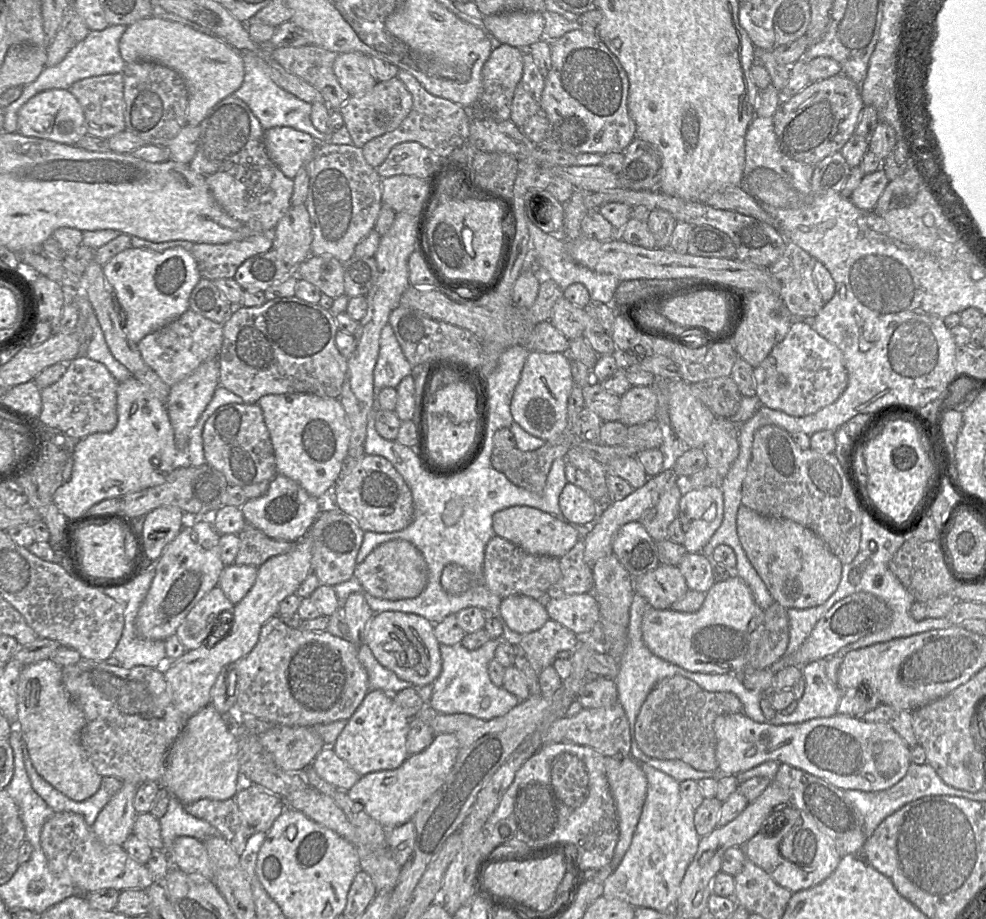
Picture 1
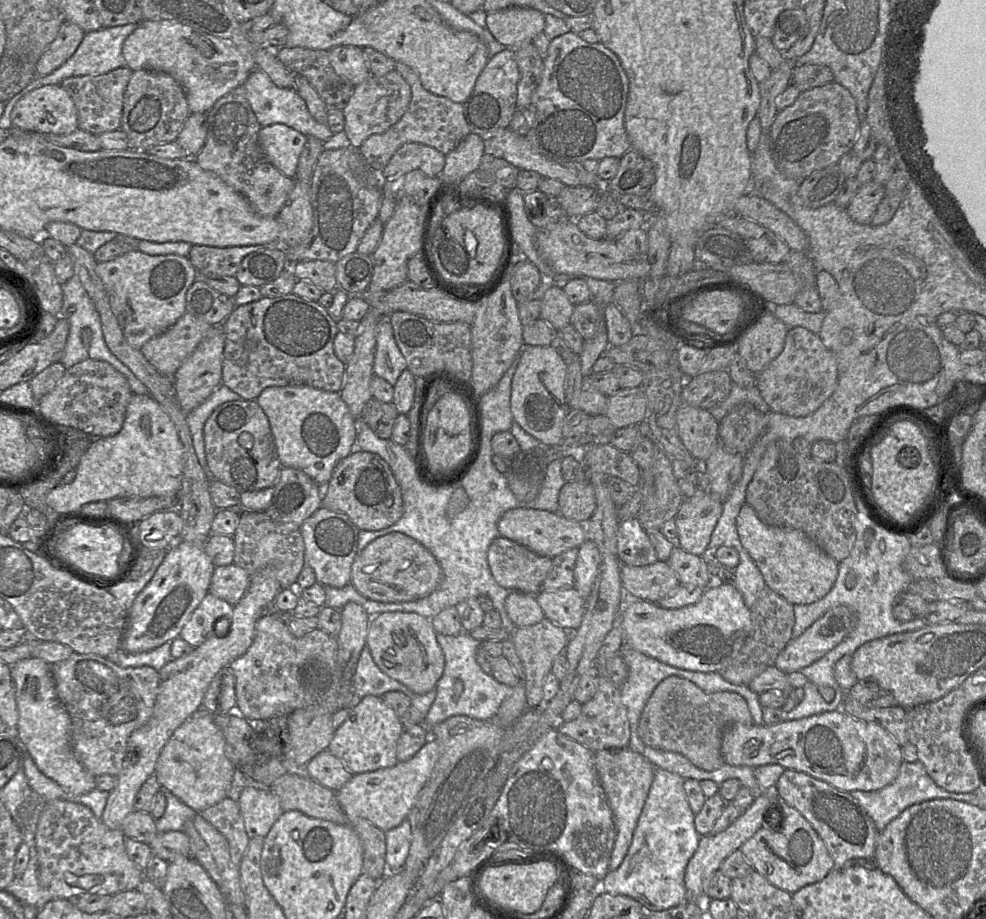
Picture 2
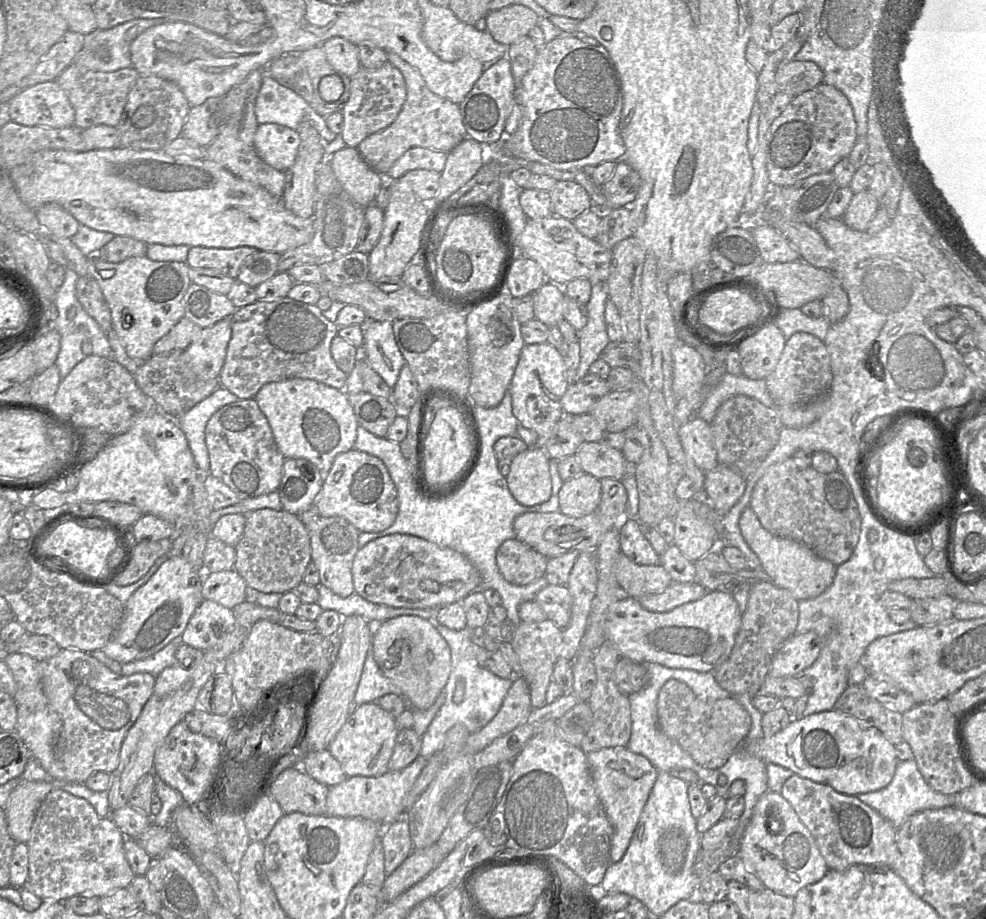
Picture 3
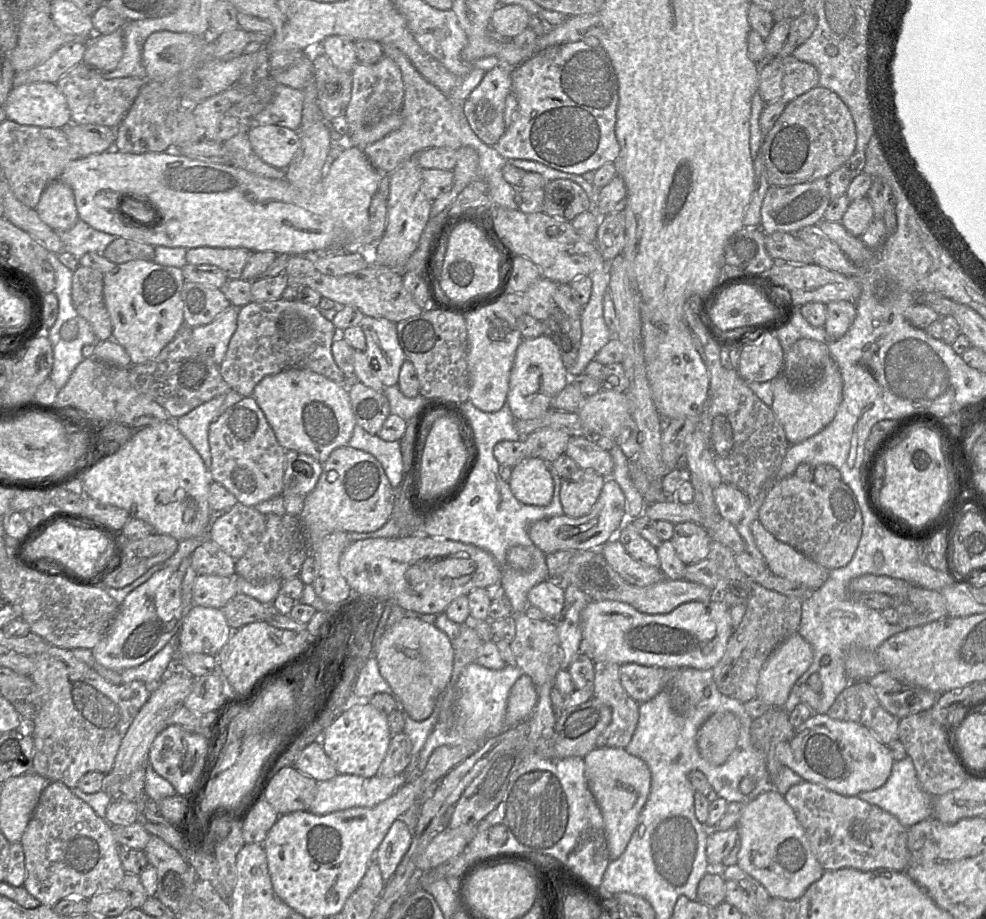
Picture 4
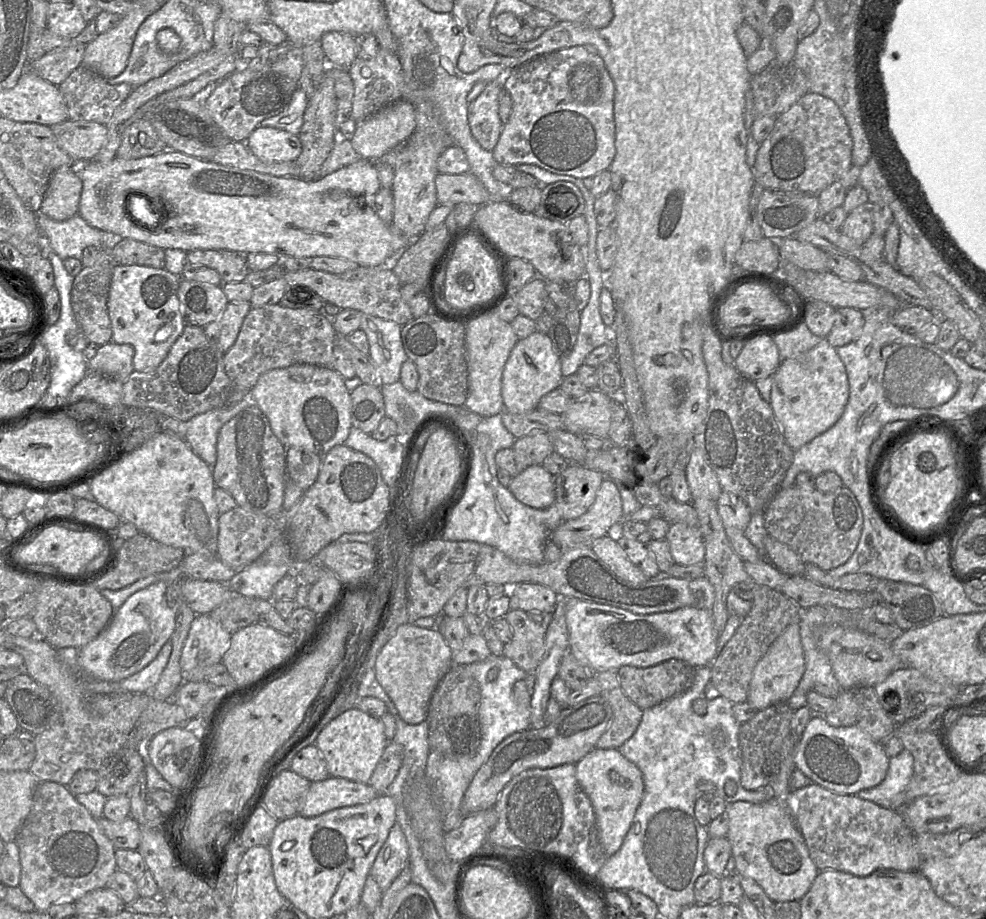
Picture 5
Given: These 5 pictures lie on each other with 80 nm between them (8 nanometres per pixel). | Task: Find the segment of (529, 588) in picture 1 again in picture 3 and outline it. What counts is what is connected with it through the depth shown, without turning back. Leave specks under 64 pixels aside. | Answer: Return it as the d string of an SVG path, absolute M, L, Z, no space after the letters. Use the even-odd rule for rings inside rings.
M516 538L504 541L496 552L501 575L515 585L527 585L542 577L547 562L547 557Z

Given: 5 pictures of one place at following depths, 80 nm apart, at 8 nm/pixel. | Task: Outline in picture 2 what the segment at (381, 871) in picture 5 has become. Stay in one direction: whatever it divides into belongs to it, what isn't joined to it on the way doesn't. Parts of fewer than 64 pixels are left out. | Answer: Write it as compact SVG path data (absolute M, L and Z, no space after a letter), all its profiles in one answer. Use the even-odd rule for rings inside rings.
M408 819L385 832L387 873L401 870L409 854L412 842L411 826Z

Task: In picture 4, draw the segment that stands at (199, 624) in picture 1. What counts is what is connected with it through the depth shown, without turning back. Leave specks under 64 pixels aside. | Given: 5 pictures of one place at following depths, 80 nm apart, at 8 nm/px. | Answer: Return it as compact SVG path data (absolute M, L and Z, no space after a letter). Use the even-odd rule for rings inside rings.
M194 605L188 615L182 619L177 634L177 655L205 653L217 656L233 632L234 630L229 627L221 609Z

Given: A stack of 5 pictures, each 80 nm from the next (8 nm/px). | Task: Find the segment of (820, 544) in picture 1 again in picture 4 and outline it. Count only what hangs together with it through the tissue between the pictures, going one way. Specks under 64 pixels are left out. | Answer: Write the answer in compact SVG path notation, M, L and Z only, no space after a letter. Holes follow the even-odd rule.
M759 519L751 523L751 532L768 570L774 575L797 582L812 591L826 582L830 570L776 539Z

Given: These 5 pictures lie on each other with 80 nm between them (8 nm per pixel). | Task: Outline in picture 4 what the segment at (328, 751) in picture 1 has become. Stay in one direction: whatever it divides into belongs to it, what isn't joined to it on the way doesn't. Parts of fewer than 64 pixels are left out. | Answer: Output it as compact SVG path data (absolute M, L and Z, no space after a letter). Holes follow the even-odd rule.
M315 741L308 745L299 754L293 767L310 776L318 783L330 780L338 774L320 741Z

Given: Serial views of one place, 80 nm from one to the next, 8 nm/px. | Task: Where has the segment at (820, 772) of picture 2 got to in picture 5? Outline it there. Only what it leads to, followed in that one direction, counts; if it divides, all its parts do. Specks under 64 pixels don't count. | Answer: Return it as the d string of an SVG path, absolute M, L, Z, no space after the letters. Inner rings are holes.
M815 714L808 721L802 738L797 744L794 755L795 767L813 783L837 794L856 795L861 790L879 785L886 777L890 760L882 744L856 726L834 727L828 724L825 716L817 715Z

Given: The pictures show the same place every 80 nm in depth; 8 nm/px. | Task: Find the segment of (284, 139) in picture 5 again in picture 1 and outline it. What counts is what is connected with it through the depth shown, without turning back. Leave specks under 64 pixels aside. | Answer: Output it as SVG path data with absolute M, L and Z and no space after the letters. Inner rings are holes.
M291 127L267 129L263 141L270 159L292 180L304 162L313 158L318 146L318 142L309 134Z

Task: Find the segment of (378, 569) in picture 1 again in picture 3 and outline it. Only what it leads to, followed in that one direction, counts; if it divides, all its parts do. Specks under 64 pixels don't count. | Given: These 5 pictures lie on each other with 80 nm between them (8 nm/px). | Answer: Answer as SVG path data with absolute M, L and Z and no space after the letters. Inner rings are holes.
M390 534L358 548L352 562L354 591L372 603L401 608L443 607L479 589L481 576L461 553L409 534Z

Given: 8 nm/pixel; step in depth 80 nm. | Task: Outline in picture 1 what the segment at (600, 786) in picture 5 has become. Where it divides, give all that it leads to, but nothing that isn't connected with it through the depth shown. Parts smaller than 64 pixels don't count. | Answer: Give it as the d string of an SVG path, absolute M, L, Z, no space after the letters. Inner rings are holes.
M605 756L604 765L608 785L616 808L619 830L618 841L609 864L613 873L629 849L634 831L640 819L647 794L647 778L640 765L631 756Z

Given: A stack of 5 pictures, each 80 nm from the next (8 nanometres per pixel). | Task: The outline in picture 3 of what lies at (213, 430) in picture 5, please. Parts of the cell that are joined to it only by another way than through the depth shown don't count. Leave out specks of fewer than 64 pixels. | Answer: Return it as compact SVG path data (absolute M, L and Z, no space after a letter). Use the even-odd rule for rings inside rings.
M220 386L211 395L176 418L184 432L195 464L200 472L209 473L210 462L205 443L205 428L211 416L220 408L238 401L238 397Z

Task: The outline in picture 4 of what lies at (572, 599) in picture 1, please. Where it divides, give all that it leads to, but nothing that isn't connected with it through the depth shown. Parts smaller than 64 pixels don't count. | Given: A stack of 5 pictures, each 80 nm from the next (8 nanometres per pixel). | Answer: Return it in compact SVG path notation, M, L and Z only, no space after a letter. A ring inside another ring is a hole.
M548 579L535 585L528 593L529 605L538 607L548 620L557 620L564 608L565 587Z

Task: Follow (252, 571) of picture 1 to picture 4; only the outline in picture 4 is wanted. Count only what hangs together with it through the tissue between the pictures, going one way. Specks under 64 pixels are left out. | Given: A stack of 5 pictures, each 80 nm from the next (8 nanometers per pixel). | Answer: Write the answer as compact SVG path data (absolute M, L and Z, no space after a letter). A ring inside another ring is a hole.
M197 575L192 589L193 605L222 608L237 594L235 578Z

